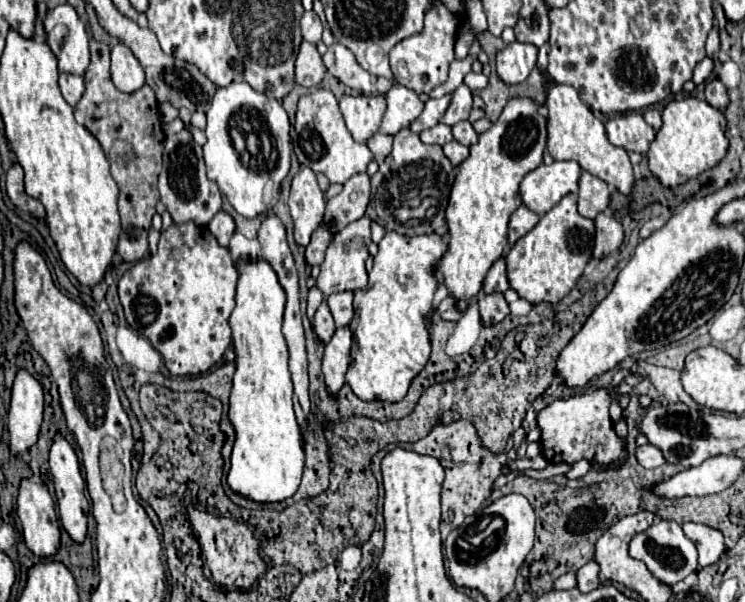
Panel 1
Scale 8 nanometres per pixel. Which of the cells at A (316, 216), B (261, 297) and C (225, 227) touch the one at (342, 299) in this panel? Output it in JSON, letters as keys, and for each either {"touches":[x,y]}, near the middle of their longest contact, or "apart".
{"A":"apart","B":"apart","C":"apart"}

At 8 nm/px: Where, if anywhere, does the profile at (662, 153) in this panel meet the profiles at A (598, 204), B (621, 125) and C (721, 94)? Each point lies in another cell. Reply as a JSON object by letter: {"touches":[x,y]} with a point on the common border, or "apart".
{"A":"apart","B":{"touches":[650,142]},"C":{"touches":[713,106]}}

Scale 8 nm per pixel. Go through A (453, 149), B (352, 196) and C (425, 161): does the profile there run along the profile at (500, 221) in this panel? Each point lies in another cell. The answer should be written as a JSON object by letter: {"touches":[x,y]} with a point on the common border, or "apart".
{"A":{"touches":[464,158]},"B":"apart","C":{"touches":[447,200]}}

